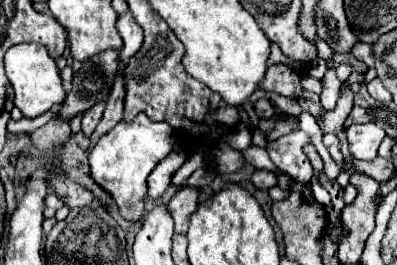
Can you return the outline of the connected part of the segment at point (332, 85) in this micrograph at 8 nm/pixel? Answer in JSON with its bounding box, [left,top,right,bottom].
[320,69,342,110]

